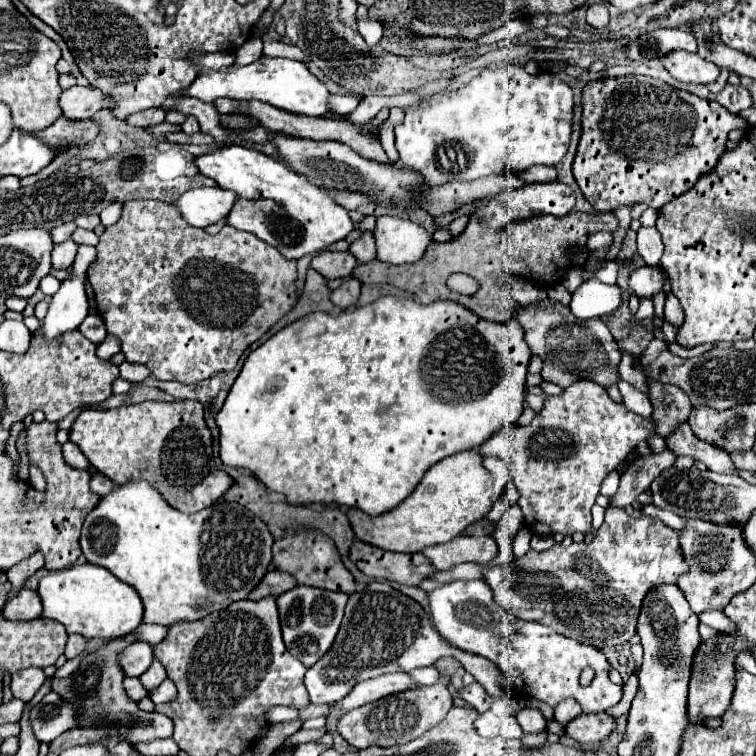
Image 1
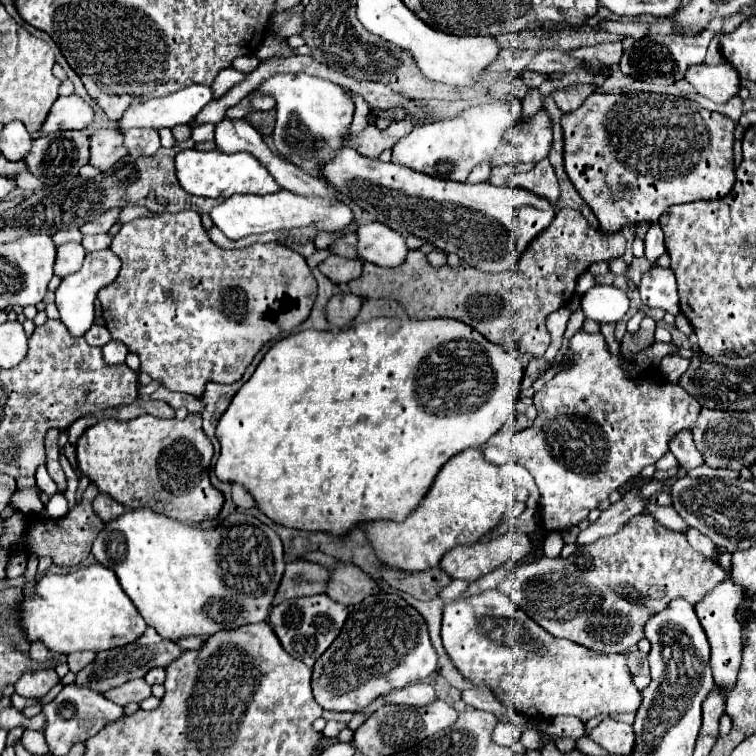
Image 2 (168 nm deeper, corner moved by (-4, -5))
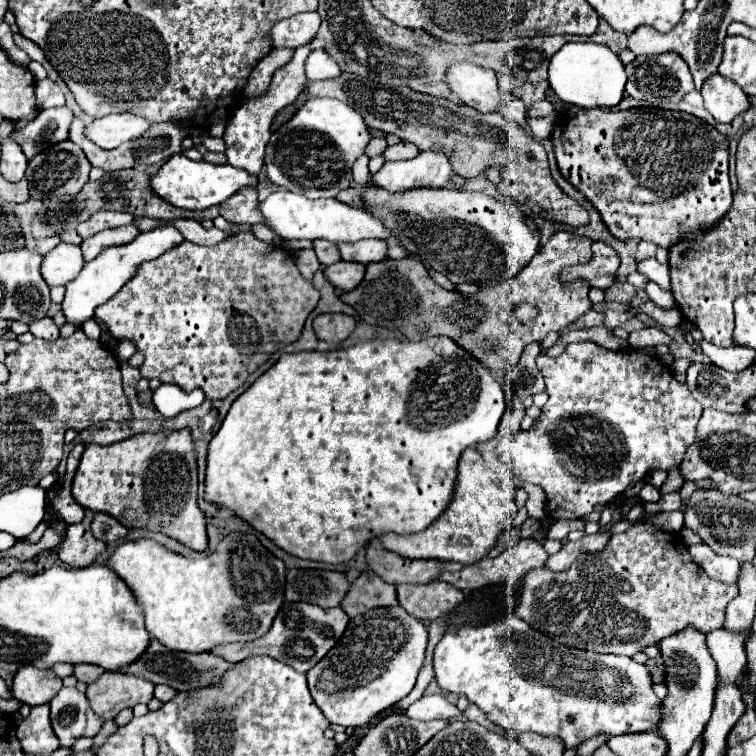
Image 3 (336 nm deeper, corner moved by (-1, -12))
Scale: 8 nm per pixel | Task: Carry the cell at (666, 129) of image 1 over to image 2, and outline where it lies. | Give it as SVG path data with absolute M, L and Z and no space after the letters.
M597 91L591 93L579 109L565 113L561 125L565 133L565 171L599 219L601 231L617 233L629 223L651 223L675 203L719 199L733 187L733 131L737 123L721 113L699 107L695 101L645 91L619 95Z

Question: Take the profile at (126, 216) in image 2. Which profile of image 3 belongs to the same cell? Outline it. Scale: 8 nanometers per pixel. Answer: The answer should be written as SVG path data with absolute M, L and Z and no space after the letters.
M170 220L170 222L164 222L164 224L174 224L180 234L184 236L184 240L188 242L194 242L194 244L200 244L200 246L214 246L226 238L230 238L230 230L220 230L220 228L202 228L202 224L194 222L194 220Z

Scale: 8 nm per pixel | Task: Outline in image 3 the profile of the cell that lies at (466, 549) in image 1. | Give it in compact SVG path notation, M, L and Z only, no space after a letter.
M526 538L526 540L520 540L516 546L504 550L500 556L496 558L482 558L478 564L470 564L470 566L464 566L462 570L458 572L442 572L438 576L438 580L442 582L448 582L460 590L478 590L486 584L494 584L494 582L504 582L504 584L510 584L510 586L518 586L524 582L524 576L534 570L534 568L542 568L544 562L546 562L548 554L544 550L544 546L532 538Z

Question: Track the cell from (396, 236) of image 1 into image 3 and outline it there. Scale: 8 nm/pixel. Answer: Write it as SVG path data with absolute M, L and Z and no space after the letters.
M358 240L358 242L342 242L336 244L340 250L342 260L352 260L360 264L370 264L370 262L380 262L386 258L388 244L384 240Z

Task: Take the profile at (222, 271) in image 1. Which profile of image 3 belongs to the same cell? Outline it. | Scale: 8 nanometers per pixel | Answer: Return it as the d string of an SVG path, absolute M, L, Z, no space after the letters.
M248 230L216 246L182 242L158 260L142 264L136 280L130 280L118 296L98 306L94 316L108 326L114 338L136 342L136 348L146 356L140 368L144 378L178 384L186 392L200 388L210 400L220 400L240 388L248 374L264 364L276 350L300 338L304 322L318 300L320 292L298 272L292 254L282 246L276 248L274 244L258 240Z

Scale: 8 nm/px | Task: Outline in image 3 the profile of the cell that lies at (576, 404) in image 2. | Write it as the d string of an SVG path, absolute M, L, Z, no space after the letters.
M572 342L556 358L540 352L536 364L546 378L550 400L544 404L532 430L518 432L510 440L508 454L522 482L532 482L546 492L548 510L554 520L584 518L598 506L612 502L632 482L644 480L650 472L678 466L686 448L694 442L696 424L704 408L660 358L644 350L630 346L624 350L608 350L596 342Z

